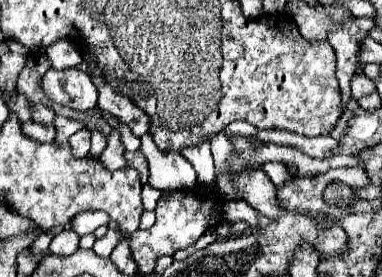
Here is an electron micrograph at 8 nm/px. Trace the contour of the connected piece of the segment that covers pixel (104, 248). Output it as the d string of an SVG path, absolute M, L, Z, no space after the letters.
M108 231L104 237L96 239L96 243L94 243L96 255L100 255L100 257L110 257L110 253L112 253L112 249L116 247L118 239L120 239L120 231Z

